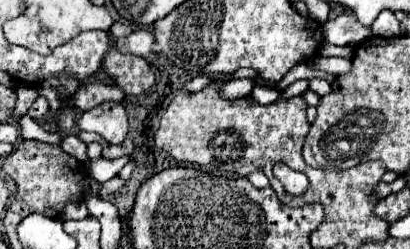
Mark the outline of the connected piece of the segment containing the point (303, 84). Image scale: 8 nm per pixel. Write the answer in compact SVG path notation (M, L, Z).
M305 79L303 81L295 81L287 89L281 91L281 97L279 99L289 99L289 97L295 97L295 95L301 95L305 89L307 89L307 81Z

